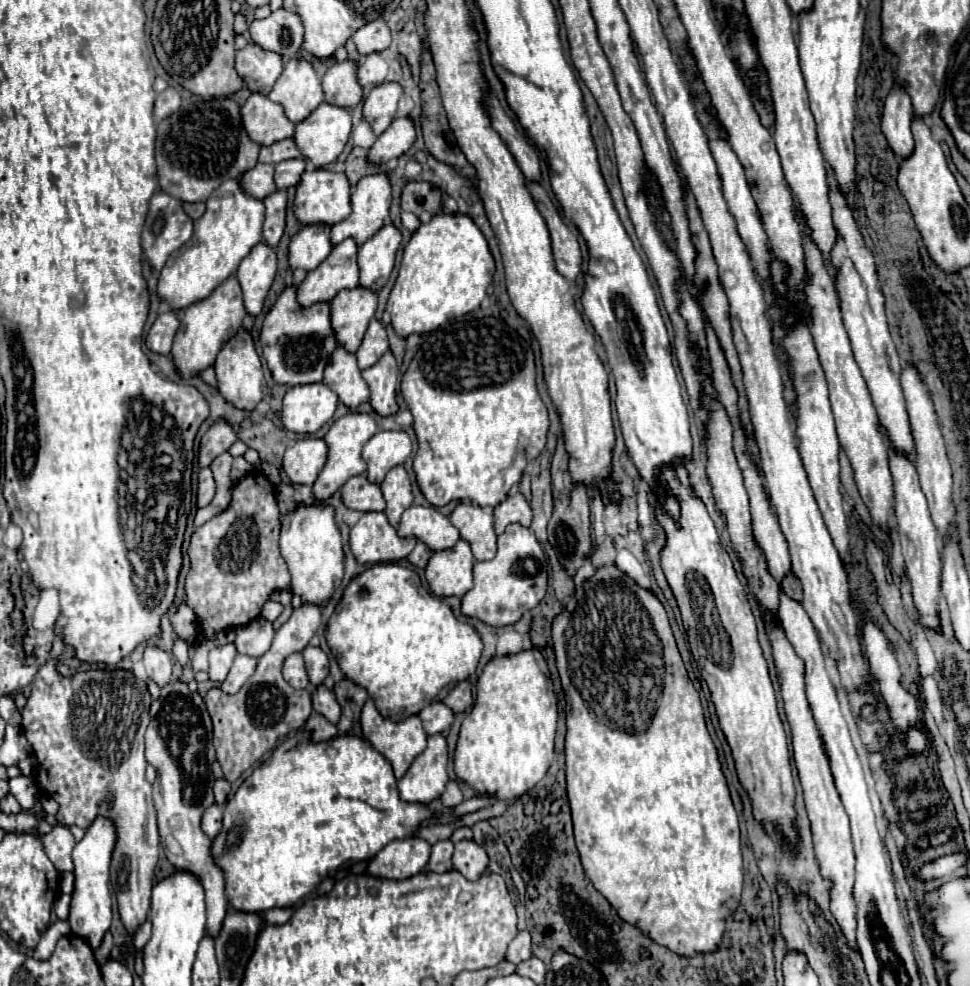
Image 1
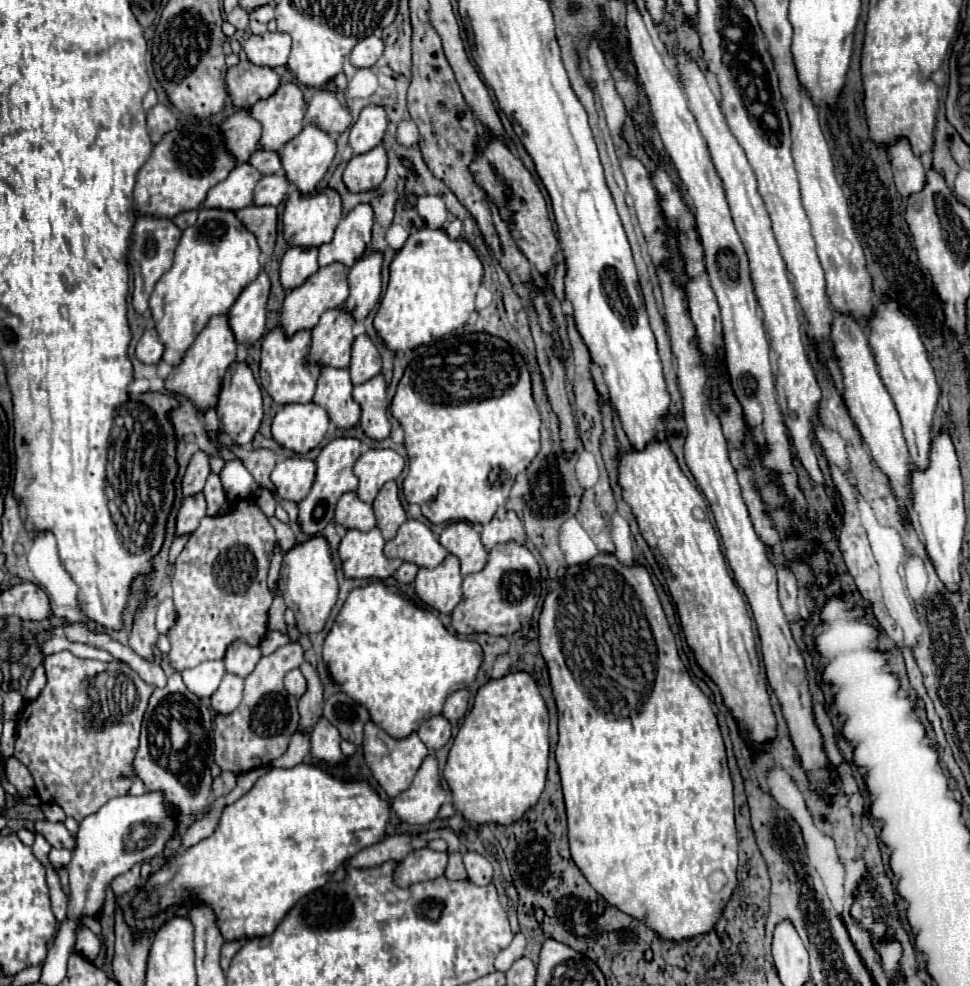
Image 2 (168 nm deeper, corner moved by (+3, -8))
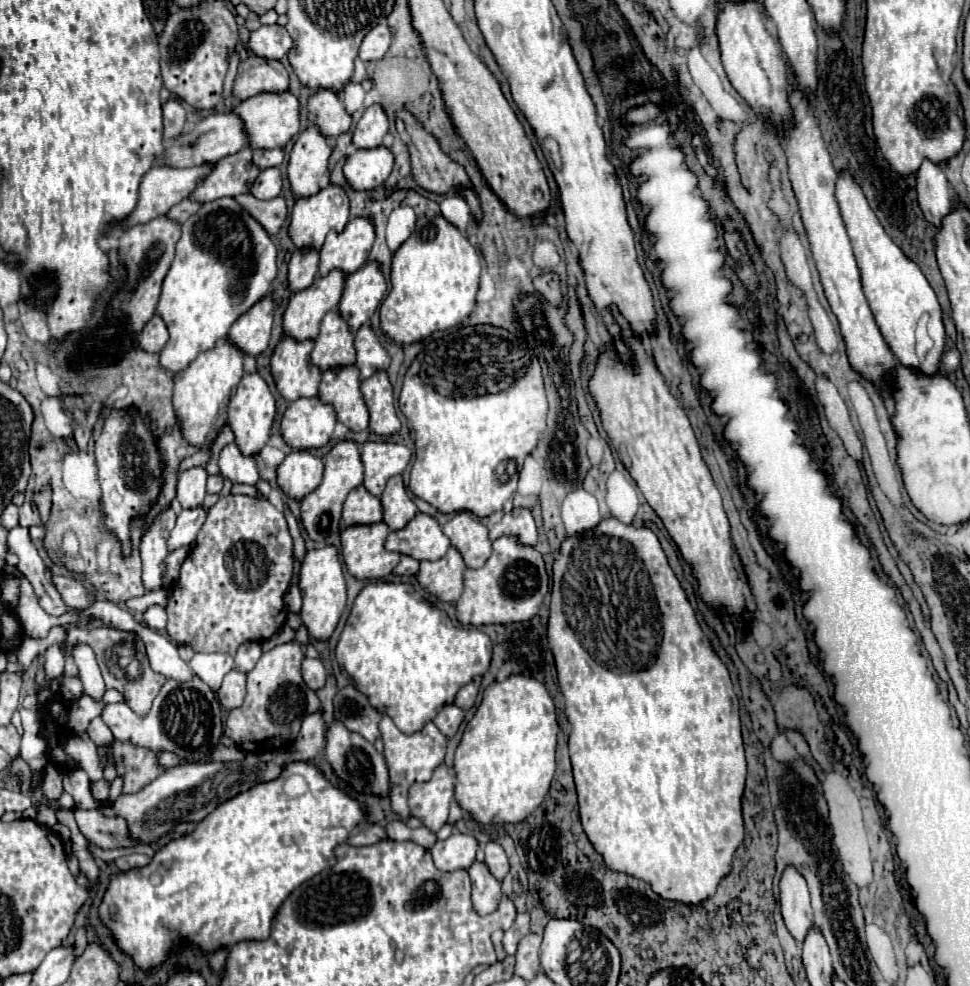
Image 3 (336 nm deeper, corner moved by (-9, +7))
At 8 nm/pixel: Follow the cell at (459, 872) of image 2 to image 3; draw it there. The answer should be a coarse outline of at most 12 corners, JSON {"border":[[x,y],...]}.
{"border":[[475,860],[469,866],[475,910],[493,912],[503,896],[501,882]]}

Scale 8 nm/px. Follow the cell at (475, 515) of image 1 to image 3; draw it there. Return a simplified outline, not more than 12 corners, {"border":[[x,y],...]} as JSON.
{"border":[[457,512],[445,536],[469,568],[491,556],[489,530],[471,512]]}

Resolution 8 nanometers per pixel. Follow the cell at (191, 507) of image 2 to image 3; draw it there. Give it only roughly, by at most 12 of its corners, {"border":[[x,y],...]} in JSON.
{"border":[[203,504],[181,510],[169,536],[169,550],[191,544],[203,526]]}

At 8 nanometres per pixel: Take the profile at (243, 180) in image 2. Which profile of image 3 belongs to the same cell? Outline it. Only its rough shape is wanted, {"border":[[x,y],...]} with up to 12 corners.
{"border":[[251,148],[221,158],[191,200],[251,192],[261,168]]}

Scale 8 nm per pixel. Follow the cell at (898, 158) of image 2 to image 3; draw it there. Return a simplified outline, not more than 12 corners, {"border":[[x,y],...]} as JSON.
{"border":[[925,158],[917,178],[917,202],[939,226],[951,208],[947,176]]}

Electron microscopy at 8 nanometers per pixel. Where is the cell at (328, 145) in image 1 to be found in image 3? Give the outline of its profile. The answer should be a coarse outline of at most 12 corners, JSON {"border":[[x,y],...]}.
{"border":[[315,124],[299,134],[287,166],[297,198],[321,190],[333,146]]}

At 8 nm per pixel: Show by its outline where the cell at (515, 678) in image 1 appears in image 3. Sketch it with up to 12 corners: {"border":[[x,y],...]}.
{"border":[[511,674],[455,750],[455,800],[521,822],[555,774],[555,704]]}

